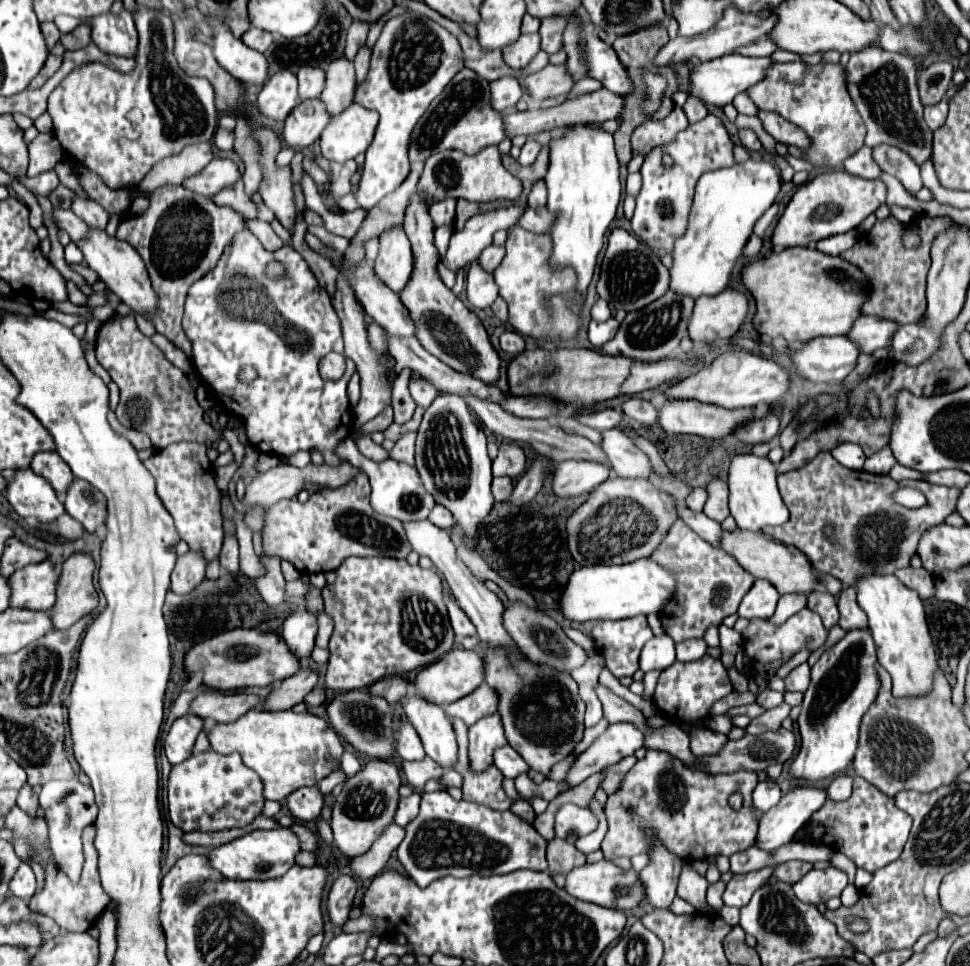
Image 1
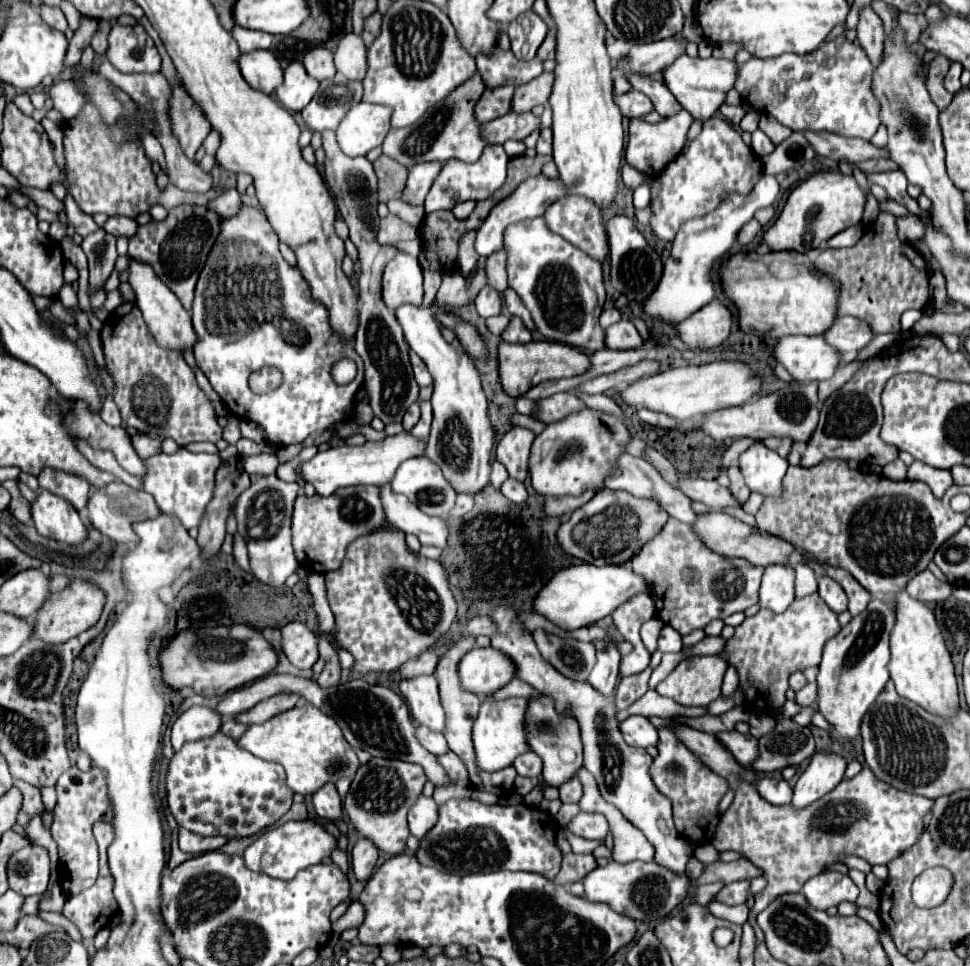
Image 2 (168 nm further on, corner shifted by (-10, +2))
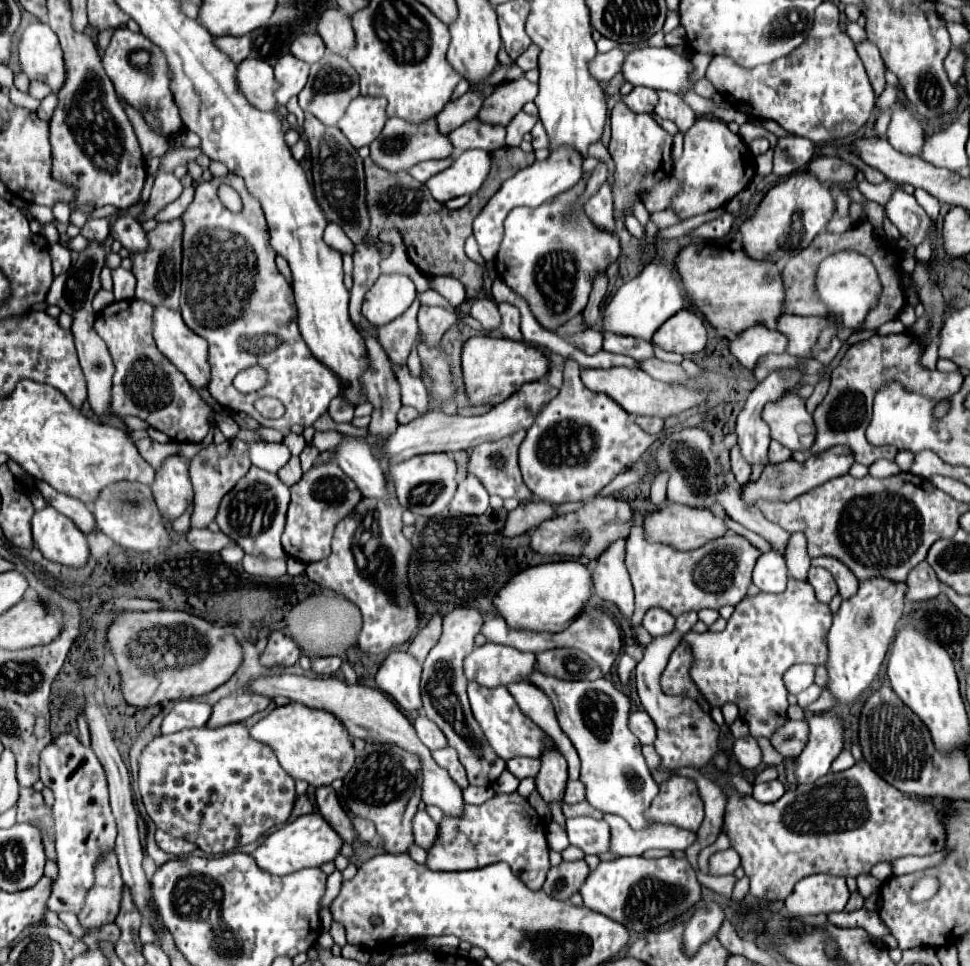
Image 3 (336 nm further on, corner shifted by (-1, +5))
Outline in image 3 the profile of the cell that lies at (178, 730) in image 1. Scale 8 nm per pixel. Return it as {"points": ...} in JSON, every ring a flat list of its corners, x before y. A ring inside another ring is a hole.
{"points":[[177,700,173,710,165,716,161,732,173,734,185,728,201,728,211,716,211,706,199,700]]}

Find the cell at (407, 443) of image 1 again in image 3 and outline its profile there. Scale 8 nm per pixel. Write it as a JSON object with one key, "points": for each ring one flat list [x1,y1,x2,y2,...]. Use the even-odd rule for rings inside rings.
{"points":[[395,366,397,380,401,384,401,402,413,406,419,414,425,414,429,410,429,394,427,386,423,384,421,378,413,378,407,368,397,368]]}

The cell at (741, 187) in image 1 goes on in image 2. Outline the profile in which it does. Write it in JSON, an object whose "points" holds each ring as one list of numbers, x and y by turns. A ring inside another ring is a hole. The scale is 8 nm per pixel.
{"points":[[764,173,750,195,732,193,722,201,722,205,716,211,684,223,684,227,680,227,678,235,672,241,670,257,664,261,658,287,644,299,644,303,640,303,644,315,658,321,662,319,662,323,680,323,692,313,696,313,700,307,710,303,714,299,712,269,722,259,722,255,732,247,740,227,748,223,758,209,770,207,778,191,780,191,780,185,776,177]]}

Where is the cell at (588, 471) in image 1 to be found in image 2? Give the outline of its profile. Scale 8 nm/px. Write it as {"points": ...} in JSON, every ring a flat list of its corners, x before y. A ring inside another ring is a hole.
{"points":[[584,491,584,495,580,495,580,497,546,497,544,515,548,515,548,517,566,517,572,511,576,511,578,507,582,507,584,503,588,503,594,493,596,491]]}

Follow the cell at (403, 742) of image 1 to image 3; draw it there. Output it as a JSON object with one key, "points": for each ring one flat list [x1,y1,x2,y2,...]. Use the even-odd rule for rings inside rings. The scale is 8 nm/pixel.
{"points":[[419,716,419,718,415,720,415,730,417,730,419,740,421,740,431,752,447,746,447,740,445,740,443,732,441,732,441,730,437,728,437,724,431,722,427,716]]}

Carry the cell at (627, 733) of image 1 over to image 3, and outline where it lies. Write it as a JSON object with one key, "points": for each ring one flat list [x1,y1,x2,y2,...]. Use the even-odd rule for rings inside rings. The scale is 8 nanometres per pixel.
{"points":[[643,710,631,712,631,716,629,716,629,728,639,738,641,744,653,744,653,740,655,740,655,724,649,718,647,712,643,712]]}

